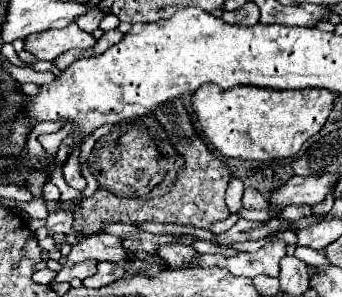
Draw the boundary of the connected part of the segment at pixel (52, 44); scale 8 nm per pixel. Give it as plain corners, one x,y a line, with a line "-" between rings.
70,24
60,30
44,30
38,34
30,34
26,38
26,50
32,52
38,60
56,60
60,54
72,48
92,48
96,38
78,28
78,24

